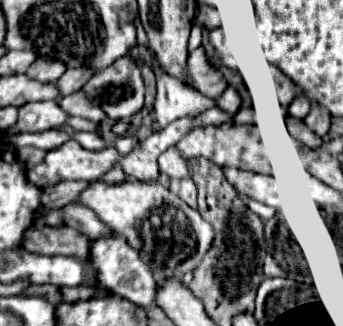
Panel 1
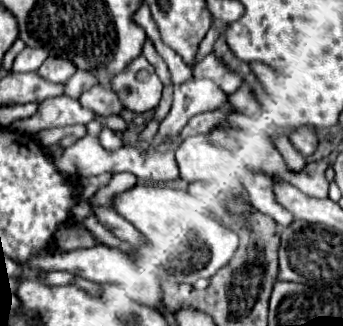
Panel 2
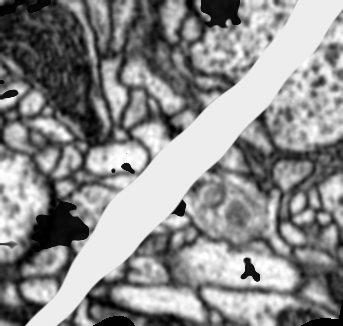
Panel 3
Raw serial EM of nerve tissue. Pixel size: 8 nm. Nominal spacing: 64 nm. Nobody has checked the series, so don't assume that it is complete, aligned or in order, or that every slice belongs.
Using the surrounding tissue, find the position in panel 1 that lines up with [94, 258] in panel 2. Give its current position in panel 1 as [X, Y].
[69, 263]

